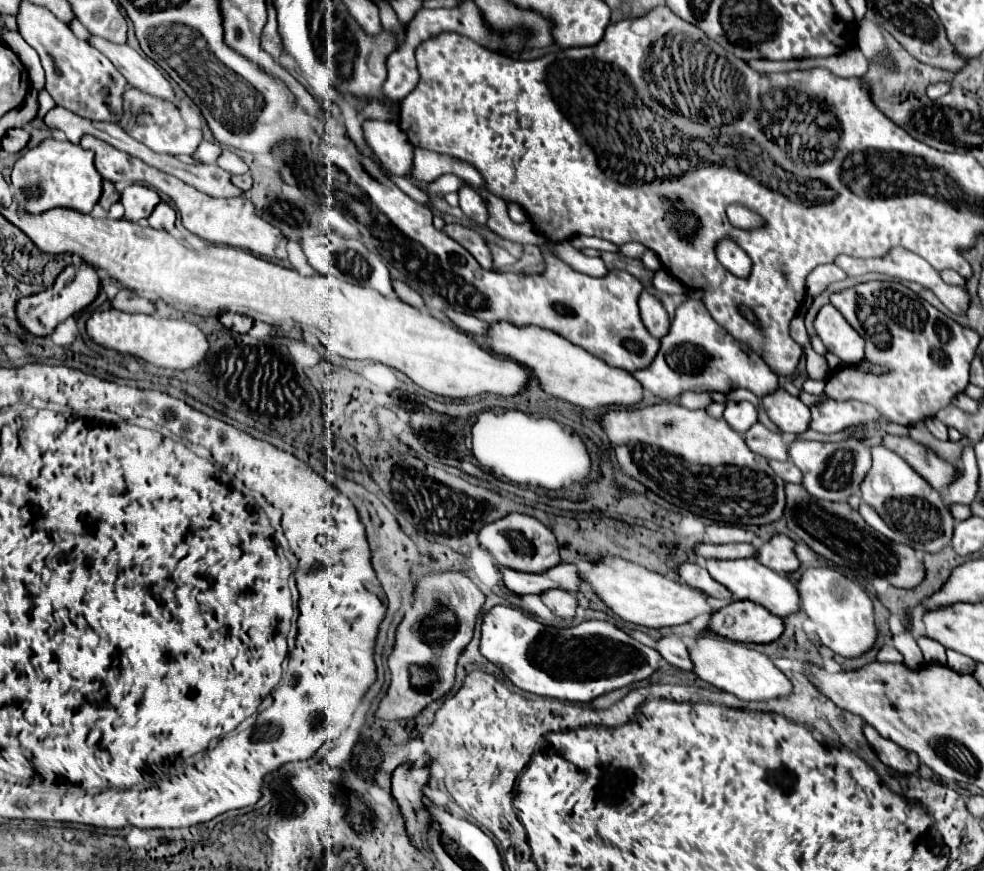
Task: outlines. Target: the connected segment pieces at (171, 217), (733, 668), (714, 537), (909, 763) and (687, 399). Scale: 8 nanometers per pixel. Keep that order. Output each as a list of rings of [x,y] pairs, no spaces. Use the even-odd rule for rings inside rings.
[[[159,203],[149,217],[149,225],[155,229],[171,231],[175,227],[175,211],[167,203]]]
[[[699,637],[697,647],[689,647],[691,661],[695,665],[693,673],[703,681],[715,685],[721,691],[733,693],[743,701],[769,701],[793,695],[793,683],[787,675],[773,665],[773,661],[745,643],[735,643],[721,637]]]
[[[709,525],[705,533],[709,543],[755,543],[757,539],[753,531],[737,525]]]
[[[869,725],[863,727],[863,735],[867,737],[867,741],[871,743],[871,747],[875,749],[877,757],[891,767],[893,771],[901,771],[901,773],[915,773],[919,769],[919,759],[915,757],[915,753],[901,749],[899,745],[895,745],[889,739],[879,737],[879,733],[875,733],[875,729],[871,729]]]
[[[683,393],[683,397],[679,397],[679,403],[689,409],[707,409],[713,399],[711,393]]]

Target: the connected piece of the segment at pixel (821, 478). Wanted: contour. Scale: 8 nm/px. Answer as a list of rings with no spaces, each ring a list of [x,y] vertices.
[[[881,437],[871,439],[847,439],[841,443],[823,443],[823,441],[793,441],[789,445],[791,461],[803,473],[803,487],[815,499],[829,501],[847,501],[851,495],[859,493],[859,487],[871,469],[871,447],[875,447]]]

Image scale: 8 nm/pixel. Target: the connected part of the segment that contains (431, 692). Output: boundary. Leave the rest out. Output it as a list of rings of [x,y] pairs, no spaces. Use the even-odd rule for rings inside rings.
[[[443,573],[443,575],[425,575],[413,597],[411,613],[405,615],[403,623],[397,629],[395,649],[389,657],[389,671],[391,671],[391,685],[387,689],[387,695],[381,699],[377,717],[387,721],[399,721],[399,719],[413,719],[423,713],[427,705],[447,695],[455,685],[455,667],[457,659],[463,653],[463,649],[473,639],[475,621],[485,605],[485,595],[479,591],[479,587],[465,577],[463,573]],[[425,605],[437,605],[437,611],[429,617],[425,617],[413,633],[413,615],[421,615]]]

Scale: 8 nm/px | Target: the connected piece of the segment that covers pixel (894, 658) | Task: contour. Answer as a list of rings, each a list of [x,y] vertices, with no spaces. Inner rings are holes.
[[[883,645],[877,653],[877,661],[889,661],[889,663],[901,663],[903,661],[903,655],[895,649],[895,647],[889,647],[889,645]]]

